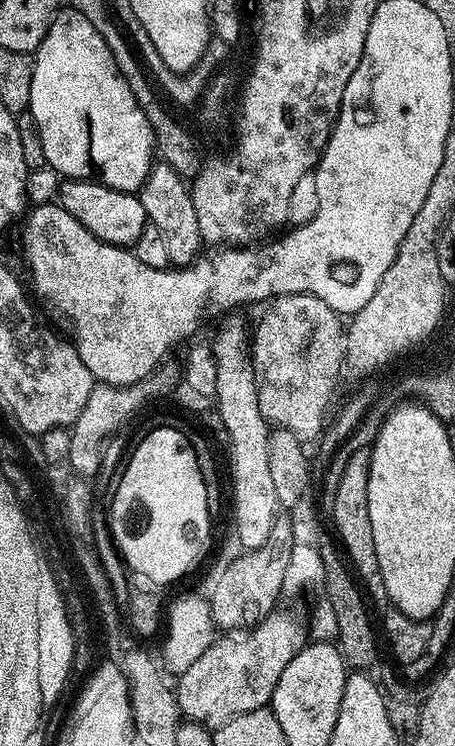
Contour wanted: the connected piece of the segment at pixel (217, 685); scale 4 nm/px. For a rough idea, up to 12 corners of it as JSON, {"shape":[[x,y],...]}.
{"shape":[[273,610],[221,635],[174,684],[189,721],[215,730],[271,701],[306,643]]}

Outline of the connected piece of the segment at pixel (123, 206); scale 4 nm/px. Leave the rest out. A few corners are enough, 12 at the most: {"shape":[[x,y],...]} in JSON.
{"shape":[[65,179],[58,202],[94,238],[135,245],[139,195]]}

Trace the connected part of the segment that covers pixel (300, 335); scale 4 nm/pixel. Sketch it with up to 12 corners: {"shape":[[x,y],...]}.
{"shape":[[275,297],[250,336],[258,410],[309,442],[342,376],[342,320]]}

